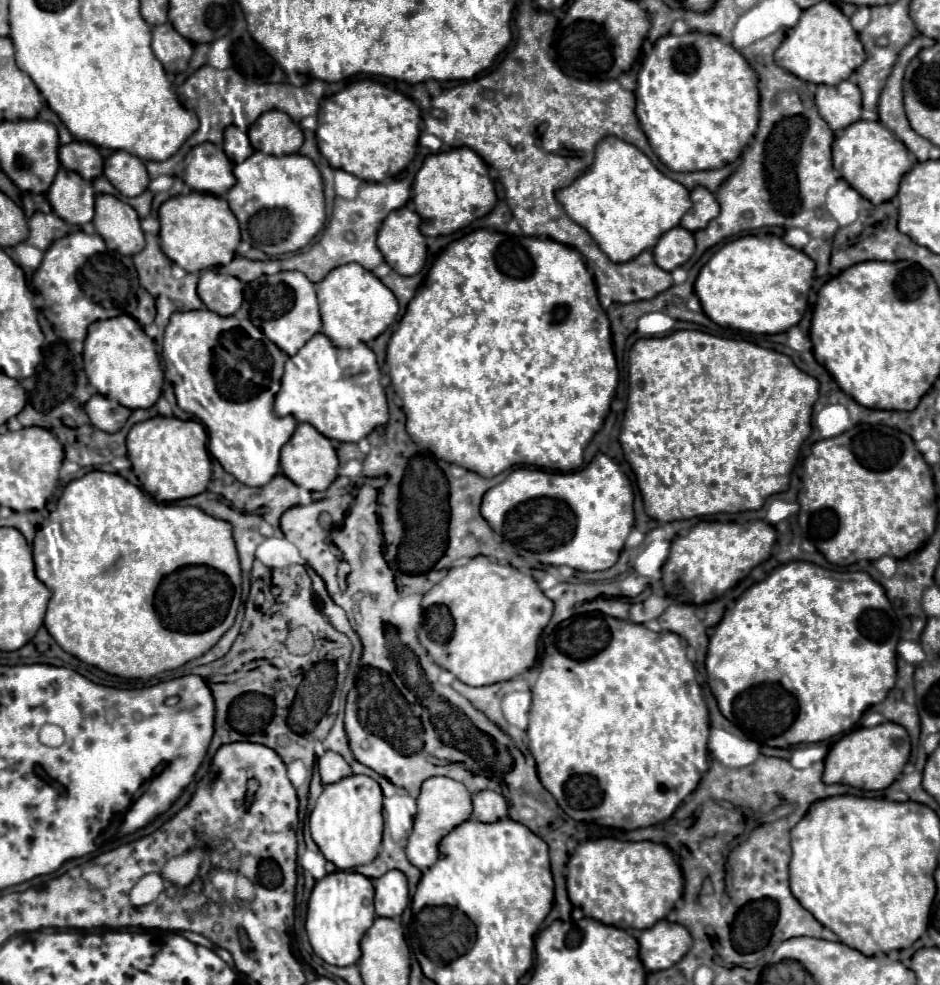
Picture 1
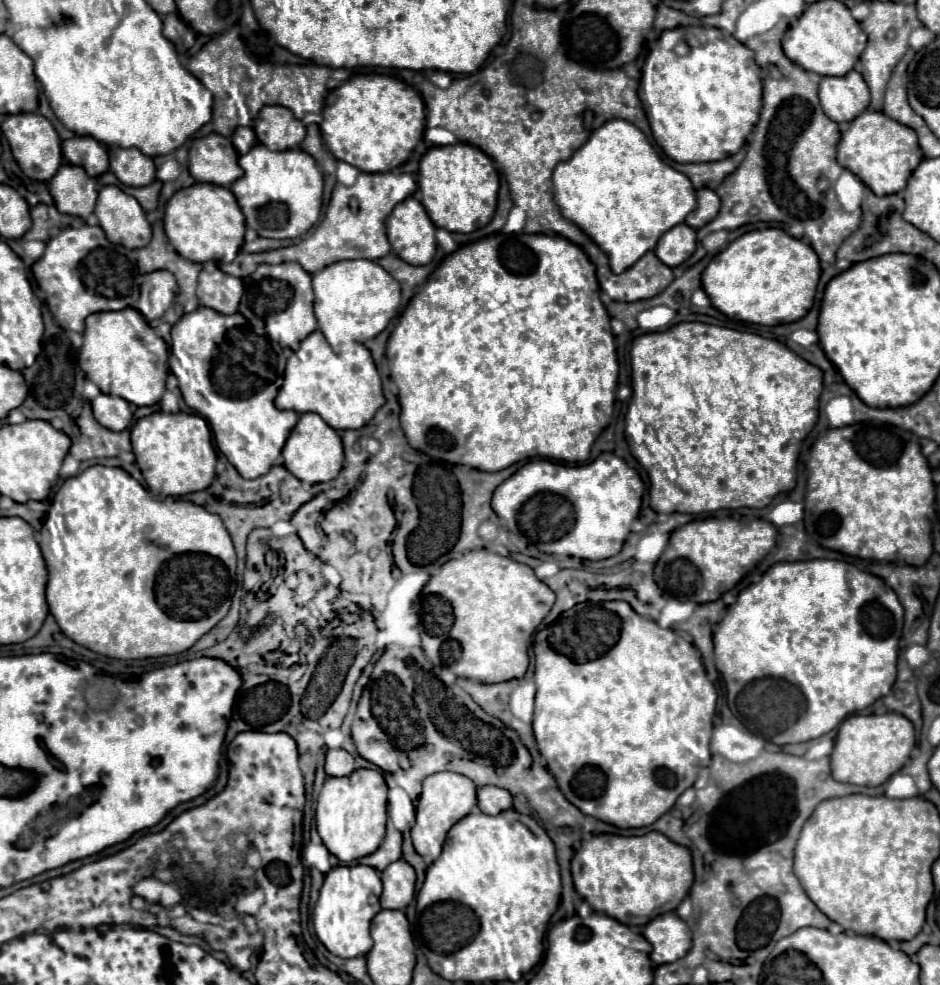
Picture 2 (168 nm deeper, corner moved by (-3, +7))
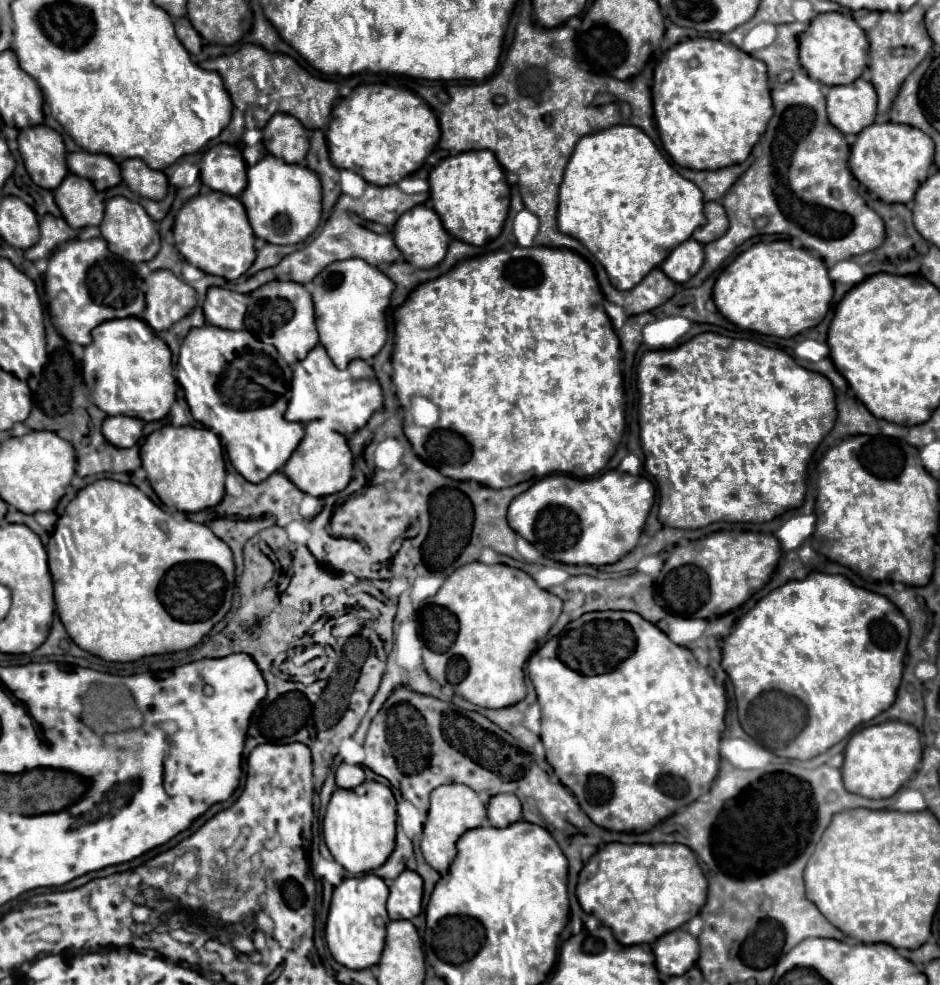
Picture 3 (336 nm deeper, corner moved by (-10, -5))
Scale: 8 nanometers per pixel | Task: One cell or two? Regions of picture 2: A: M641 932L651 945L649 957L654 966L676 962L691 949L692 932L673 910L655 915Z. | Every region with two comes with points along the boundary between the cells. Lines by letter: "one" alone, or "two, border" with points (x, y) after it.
A: one

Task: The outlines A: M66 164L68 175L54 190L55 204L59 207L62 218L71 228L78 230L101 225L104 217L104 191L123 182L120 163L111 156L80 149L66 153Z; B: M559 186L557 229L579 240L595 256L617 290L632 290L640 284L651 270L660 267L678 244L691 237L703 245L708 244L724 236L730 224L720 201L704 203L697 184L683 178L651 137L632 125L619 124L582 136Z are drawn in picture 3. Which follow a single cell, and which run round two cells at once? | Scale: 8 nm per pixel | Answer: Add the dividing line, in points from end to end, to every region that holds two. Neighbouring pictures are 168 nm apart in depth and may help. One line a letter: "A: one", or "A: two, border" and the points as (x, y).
A: two, border (68, 173), (72, 172), (80, 177), (84, 177), (102, 194)
B: two, border (704, 203), (703, 213), (705, 221), (692, 232), (692, 236)

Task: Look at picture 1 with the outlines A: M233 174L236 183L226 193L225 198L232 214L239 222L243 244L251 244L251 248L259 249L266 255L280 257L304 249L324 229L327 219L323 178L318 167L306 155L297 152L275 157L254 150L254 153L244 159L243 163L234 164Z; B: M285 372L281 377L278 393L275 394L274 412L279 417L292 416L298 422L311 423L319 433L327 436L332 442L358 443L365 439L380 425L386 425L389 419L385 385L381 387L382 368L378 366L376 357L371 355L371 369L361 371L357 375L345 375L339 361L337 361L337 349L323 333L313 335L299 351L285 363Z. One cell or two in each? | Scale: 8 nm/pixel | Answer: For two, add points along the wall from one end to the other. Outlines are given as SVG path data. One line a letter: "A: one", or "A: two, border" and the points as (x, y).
A: one
B: one

